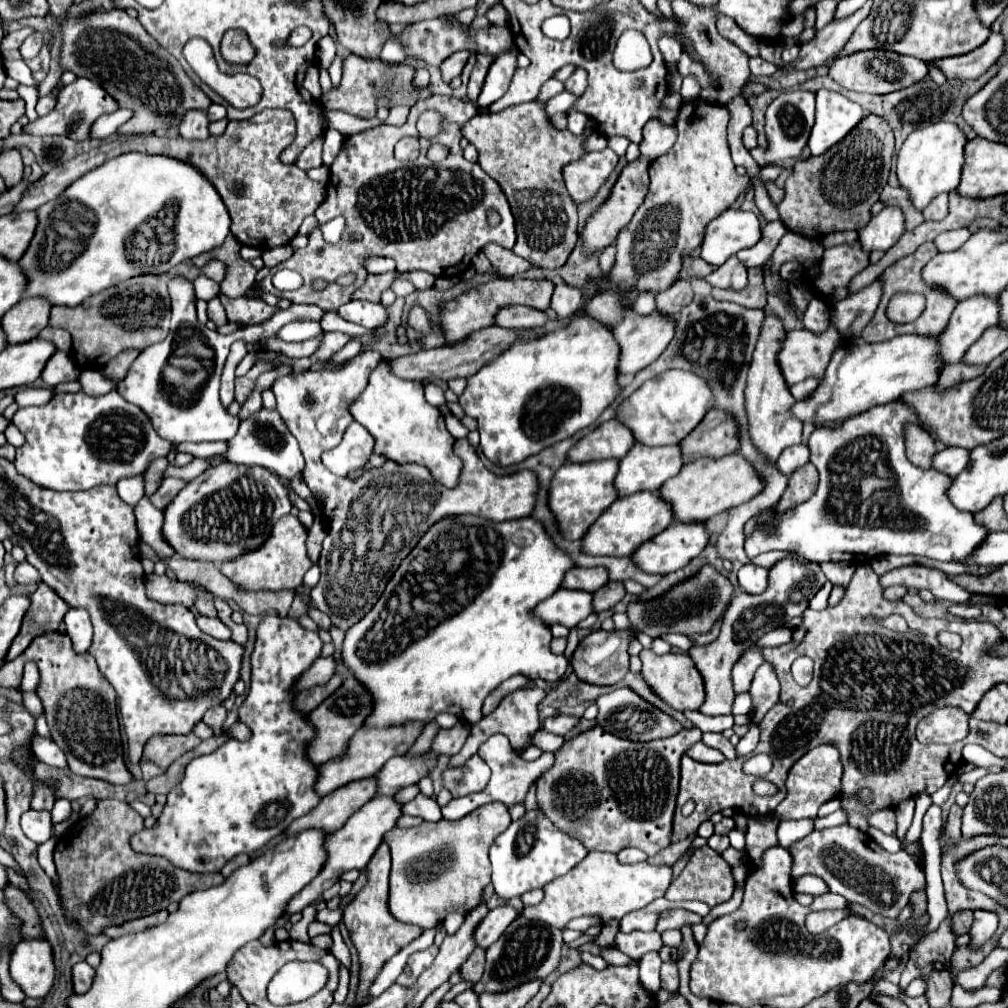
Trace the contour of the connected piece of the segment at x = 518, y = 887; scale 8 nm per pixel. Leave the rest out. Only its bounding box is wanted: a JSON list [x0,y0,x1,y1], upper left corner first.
[490,809,588,901]

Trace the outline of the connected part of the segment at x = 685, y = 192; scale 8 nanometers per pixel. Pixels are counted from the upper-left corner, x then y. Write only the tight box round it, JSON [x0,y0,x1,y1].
[576,99,750,327]

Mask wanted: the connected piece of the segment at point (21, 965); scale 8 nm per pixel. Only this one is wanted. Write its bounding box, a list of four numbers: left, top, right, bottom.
[10,941,54,999]

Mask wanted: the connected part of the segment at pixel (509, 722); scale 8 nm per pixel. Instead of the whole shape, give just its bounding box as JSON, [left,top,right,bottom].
[506,687,544,749]

